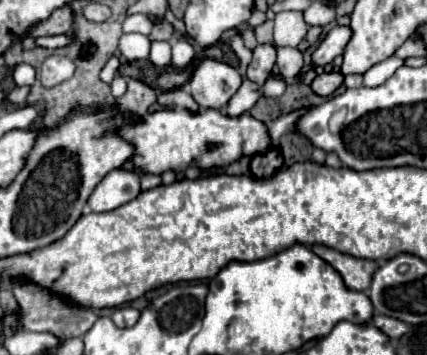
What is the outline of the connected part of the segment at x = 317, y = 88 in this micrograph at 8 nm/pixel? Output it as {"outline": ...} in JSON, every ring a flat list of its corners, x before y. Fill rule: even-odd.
{"outline":[[322,72,314,78,312,82,312,90,318,94,318,96,330,96,332,92,336,92,340,86,344,84,344,74,342,72]]}

